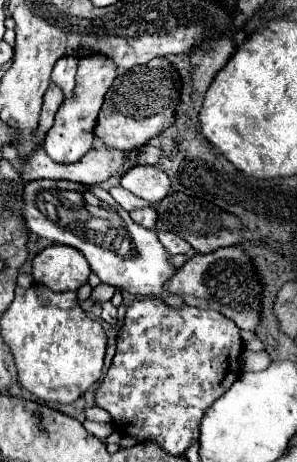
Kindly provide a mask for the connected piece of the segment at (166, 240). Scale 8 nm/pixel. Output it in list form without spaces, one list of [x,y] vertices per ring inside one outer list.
[[[159,233],[159,241],[169,255],[185,255],[185,253],[193,251],[193,247],[185,239],[181,239],[173,233]]]

